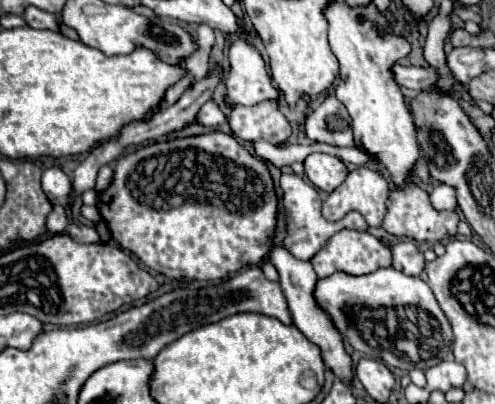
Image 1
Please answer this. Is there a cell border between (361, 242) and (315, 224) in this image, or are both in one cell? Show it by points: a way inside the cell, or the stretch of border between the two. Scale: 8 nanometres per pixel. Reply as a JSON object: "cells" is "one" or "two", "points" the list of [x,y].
{"cells":"two","points":[[311,260],[316,256],[316,253],[319,253],[328,244],[328,241],[336,233],[344,229],[367,232]]}

